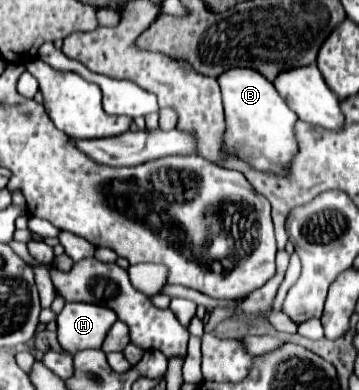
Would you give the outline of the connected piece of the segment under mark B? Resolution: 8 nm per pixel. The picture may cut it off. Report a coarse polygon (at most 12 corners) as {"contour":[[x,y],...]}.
{"contour":[[247,67],[217,83],[225,145],[259,171],[285,173],[297,115]]}

